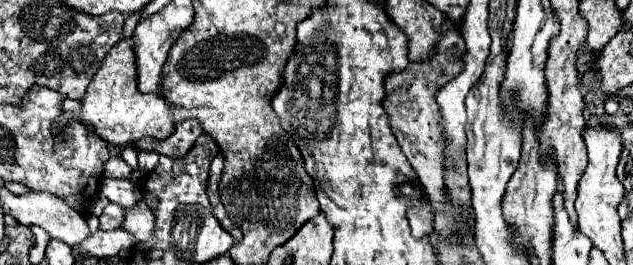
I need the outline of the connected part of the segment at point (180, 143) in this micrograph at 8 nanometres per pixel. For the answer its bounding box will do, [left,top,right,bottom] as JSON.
[135,120,203,158]

